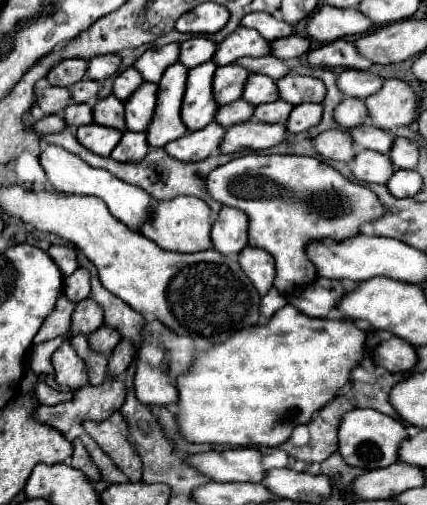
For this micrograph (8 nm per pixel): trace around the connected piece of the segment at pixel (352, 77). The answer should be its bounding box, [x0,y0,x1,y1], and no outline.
[338,69,384,95]

